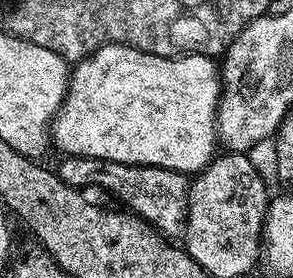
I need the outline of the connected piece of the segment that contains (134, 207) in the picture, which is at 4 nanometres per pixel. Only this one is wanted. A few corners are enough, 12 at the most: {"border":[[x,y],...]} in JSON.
{"border":[[73,154],[57,166],[100,186],[160,234],[182,235],[188,175]]}

